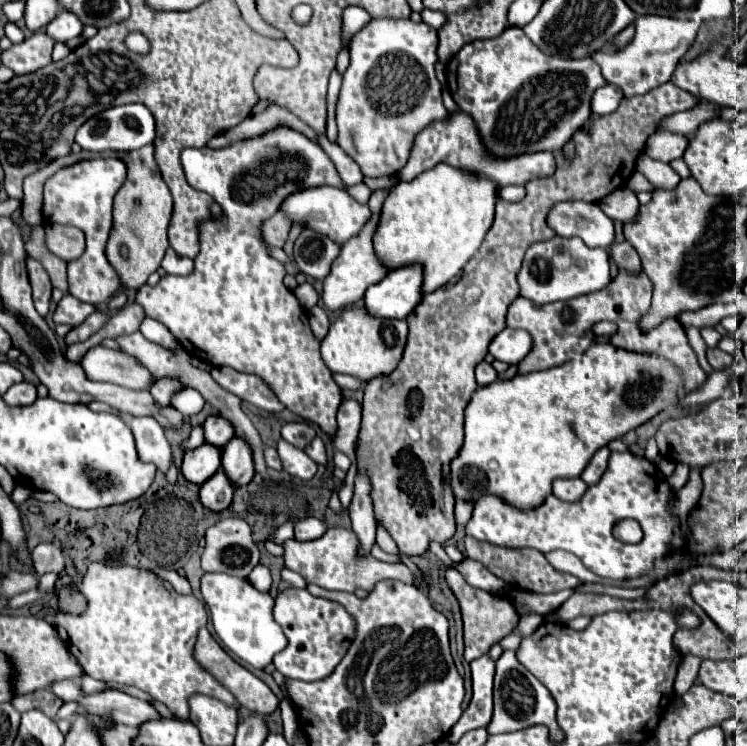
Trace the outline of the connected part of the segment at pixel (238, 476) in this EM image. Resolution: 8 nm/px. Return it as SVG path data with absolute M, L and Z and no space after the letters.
M234 436L226 446L222 454L222 470L226 476L236 484L244 486L252 480L252 454L250 454L250 444L238 436Z

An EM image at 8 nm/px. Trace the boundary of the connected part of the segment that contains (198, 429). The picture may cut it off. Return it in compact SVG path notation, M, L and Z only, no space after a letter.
M198 424L198 426L192 426L192 432L190 432L190 438L184 442L184 448L198 448L198 446L202 446L202 442L204 442L204 434L202 434L202 424Z

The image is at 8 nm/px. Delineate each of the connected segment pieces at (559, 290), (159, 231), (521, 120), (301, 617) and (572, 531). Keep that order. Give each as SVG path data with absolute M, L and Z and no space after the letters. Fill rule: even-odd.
M554 236L552 240L536 242L524 256L522 270L518 274L520 294L536 304L550 304L556 300L570 300L582 294L602 290L610 284L610 260L608 250L588 248L580 238Z
M154 146L128 152L128 180L114 198L114 222L106 244L106 258L114 266L122 288L140 288L160 268L168 250L168 222L172 216L172 194L162 180L154 158Z
M510 26L498 38L474 40L462 46L462 50L446 64L448 90L460 110L470 114L476 120L476 126L482 134L484 146L492 156L506 158L526 152L540 150L560 150L572 134L582 128L590 116L590 98L596 88L606 86L600 66L592 58L562 58L550 56L530 42L523 30Z
M286 588L280 592L274 620L278 620L288 638L286 650L274 658L276 670L286 678L312 682L330 676L354 640L354 618L338 602L316 598L308 590Z
M612 452L608 470L600 482L590 486L578 502L564 502L550 494L542 506L522 510L506 500L500 500L498 496L482 496L474 506L466 534L496 546L536 548L542 554L566 550L576 554L594 574L612 580L626 580L646 574L664 554L688 548L682 518L674 518L668 512L670 498L670 484L656 464L630 452ZM624 518L634 518L640 524L644 532L642 542L622 544L612 536L614 524ZM606 542L616 542L618 545L606 545Z

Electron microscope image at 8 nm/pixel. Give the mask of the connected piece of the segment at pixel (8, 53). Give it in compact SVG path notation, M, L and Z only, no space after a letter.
M36 32L24 42L14 44L10 50L4 50L2 64L12 68L18 76L28 74L52 62L52 48L54 38L50 38L46 32Z

